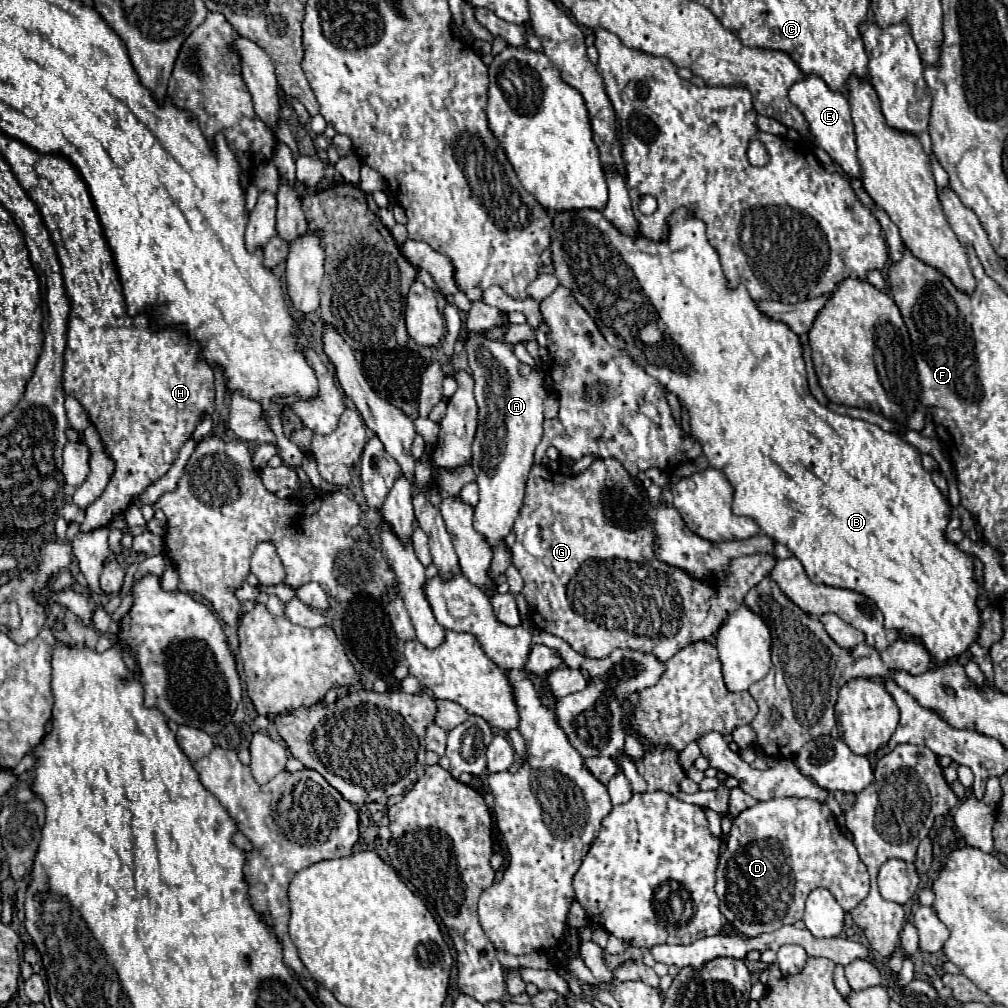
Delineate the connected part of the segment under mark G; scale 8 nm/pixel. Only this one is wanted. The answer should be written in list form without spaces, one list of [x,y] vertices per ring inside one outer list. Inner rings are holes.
[[[595,460],[595,468],[587,468],[577,476],[565,476],[535,464],[527,480],[521,514],[513,526],[515,544],[511,548],[511,562],[525,580],[523,592],[529,602],[533,622],[539,630],[563,638],[585,658],[605,658],[613,648],[633,648],[653,652],[661,662],[665,662],[677,650],[697,640],[711,638],[723,620],[735,614],[737,606],[743,604],[745,594],[757,586],[757,582],[761,582],[761,578],[765,578],[777,562],[773,554],[737,558],[731,562],[729,578],[723,580],[723,588],[707,586],[653,556],[653,530],[649,524],[633,524],[629,528],[615,524],[605,512],[609,496],[618,496],[628,513],[639,510],[644,503],[640,489],[617,460],[613,460],[613,470],[611,462]]]

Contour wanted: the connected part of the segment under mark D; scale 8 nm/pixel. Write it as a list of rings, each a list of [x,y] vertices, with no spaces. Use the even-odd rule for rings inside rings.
[[[773,798],[759,802],[733,818],[733,828],[727,834],[727,844],[715,870],[715,892],[721,900],[721,914],[739,934],[757,938],[765,932],[775,932],[781,926],[795,924],[803,918],[805,898],[817,886],[829,890],[845,912],[853,910],[869,894],[867,868],[859,860],[853,842],[839,830],[827,804],[809,798]]]

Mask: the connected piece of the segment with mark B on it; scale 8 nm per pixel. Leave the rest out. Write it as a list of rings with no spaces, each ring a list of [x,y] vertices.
[[[679,208],[671,216],[671,228],[669,228],[667,242],[651,242],[643,236],[637,236],[635,240],[629,236],[623,236],[597,210],[561,212],[561,214],[553,216],[549,250],[553,252],[555,276],[559,278],[559,282],[563,286],[573,288],[577,302],[593,316],[601,334],[605,336],[605,340],[619,350],[627,350],[629,356],[637,364],[641,364],[641,368],[647,374],[657,378],[663,388],[677,394],[677,398],[687,406],[689,418],[691,418],[693,438],[697,438],[701,442],[703,454],[707,456],[709,464],[717,470],[723,470],[723,474],[729,478],[729,482],[735,488],[733,514],[753,518],[769,538],[785,544],[795,554],[795,558],[803,564],[811,582],[847,588],[847,590],[855,590],[859,594],[865,594],[883,612],[885,628],[901,630],[905,636],[917,638],[925,646],[925,650],[929,650],[929,654],[933,656],[933,660],[937,664],[945,664],[949,660],[959,658],[961,654],[965,654],[971,648],[971,644],[975,644],[979,640],[979,632],[983,628],[983,622],[981,622],[981,608],[977,606],[979,584],[975,580],[975,562],[973,562],[973,556],[959,550],[959,546],[955,542],[949,542],[945,536],[949,520],[957,518],[959,510],[955,506],[951,508],[949,500],[933,484],[931,472],[923,468],[921,454],[915,446],[905,442],[899,434],[883,432],[877,424],[837,414],[837,412],[829,410],[827,406],[821,406],[813,398],[813,394],[809,392],[809,386],[807,386],[799,336],[793,334],[785,324],[769,320],[767,316],[763,316],[757,310],[755,300],[751,300],[751,296],[747,294],[745,286],[739,286],[735,290],[727,288],[727,280],[721,272],[719,256],[717,256],[715,248],[707,242],[705,224],[701,220],[689,216],[683,208]]]

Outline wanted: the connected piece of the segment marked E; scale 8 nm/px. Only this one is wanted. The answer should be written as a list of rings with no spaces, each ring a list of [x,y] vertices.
[[[805,76],[801,82],[793,84],[789,90],[789,100],[803,112],[805,120],[809,122],[815,146],[823,148],[841,166],[847,178],[861,178],[863,172],[857,160],[857,146],[855,146],[849,100],[839,92],[831,92],[819,76]]]

